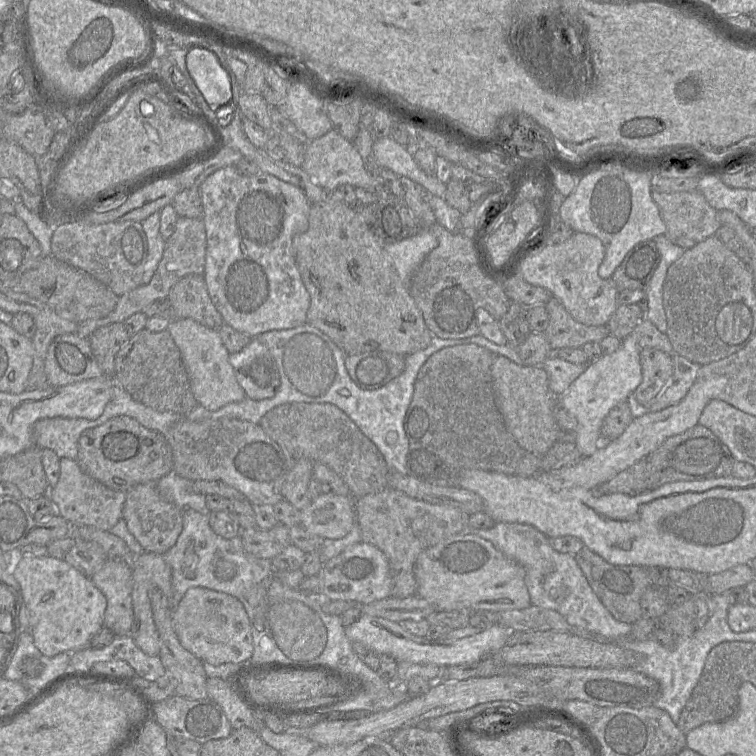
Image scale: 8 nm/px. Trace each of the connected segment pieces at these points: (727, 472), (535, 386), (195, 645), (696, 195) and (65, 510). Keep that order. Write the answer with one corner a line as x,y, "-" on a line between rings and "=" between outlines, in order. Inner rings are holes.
700,424
669,437
645,459
648,490
676,481
730,477
736,462
727,446
708,428
=
498,355
492,363
491,376
495,402
509,433
525,450
536,456
544,455
557,441
559,434
554,417
558,397
549,388
546,371
542,366
518,365
=
203,587
189,588
172,612
172,625
180,644
211,665
242,664
250,660
253,641
243,604
235,597
=
652,191
652,198
657,204
660,215
666,224
664,234
672,243
688,250
707,238
714,236
720,228
717,210
698,191
660,193
=
60,458
60,475
56,485
49,490
55,511
70,524
81,524
110,531
122,518
126,492
112,490
85,474
76,460

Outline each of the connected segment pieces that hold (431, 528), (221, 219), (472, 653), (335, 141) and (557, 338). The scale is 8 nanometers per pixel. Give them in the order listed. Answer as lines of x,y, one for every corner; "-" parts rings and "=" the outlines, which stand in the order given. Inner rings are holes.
385,487
381,491
369,493
355,499
355,512
356,523
361,533
361,541
372,544
385,554
389,563
392,581
391,596
399,599
416,594
417,583
414,567
418,556
427,548
461,533
468,526
469,517
467,513
458,508
418,501
390,487
=
235,166
215,171
199,189
207,239
204,278
223,322
250,337
307,322
311,298
297,268
293,246
294,236
309,226
312,204
305,194
274,175
246,176
=
363,613
357,622
353,623
350,626
345,627
345,635
349,641
360,642
378,655
389,654
392,657
394,657
397,660
397,662
408,661
417,664
434,664
439,667
448,667
453,665
474,663
481,660
484,657
490,656
506,645
507,641
509,640
513,632
522,632
522,631
513,631
498,624
494,624
492,627
483,630
473,636
459,639
451,643
442,643
437,641
430,641
426,637
415,636
408,632
407,630
405,630
398,622
393,622
390,620
370,616
368,614
=
332,129
320,138
306,143
303,170
325,191
332,192
338,186
349,184
374,191
377,186
376,178
370,174
357,151
354,143
343,137
337,130
=
551,296
545,307
549,324
544,334
553,351
581,348
589,342
600,342
610,334
607,324
588,326
576,321
556,297

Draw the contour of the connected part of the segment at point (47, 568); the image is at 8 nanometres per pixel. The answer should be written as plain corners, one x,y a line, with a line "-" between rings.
23,556
14,566
13,577
18,582
23,603
27,609
29,632
36,648
47,657
61,652
72,653
88,646
91,638
103,626
107,601
90,577
75,569
64,560
46,556

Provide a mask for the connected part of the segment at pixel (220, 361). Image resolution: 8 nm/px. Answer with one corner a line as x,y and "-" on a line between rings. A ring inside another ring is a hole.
172,319
168,325
186,369
191,391
199,405
210,411
246,398
246,394
236,379
226,349
218,330
207,328
193,319

